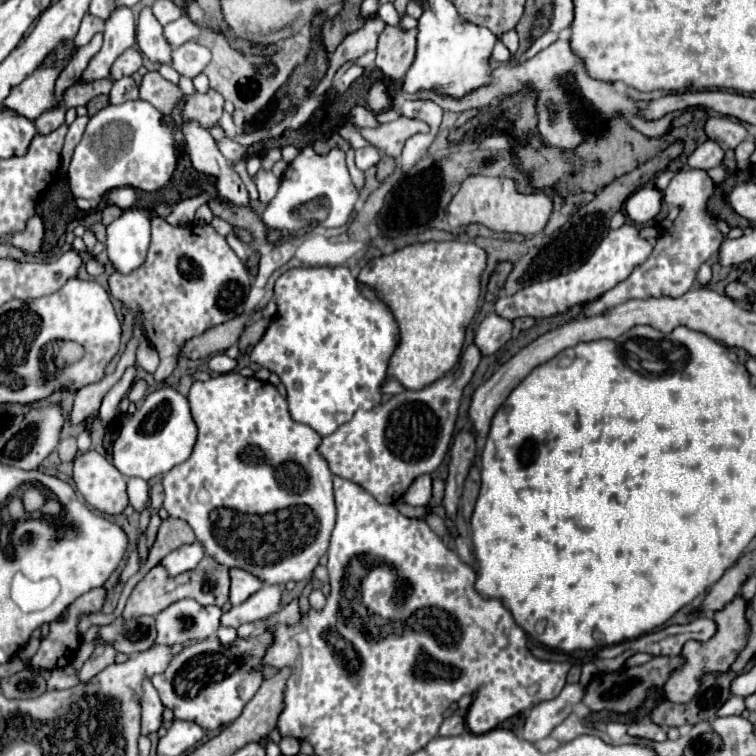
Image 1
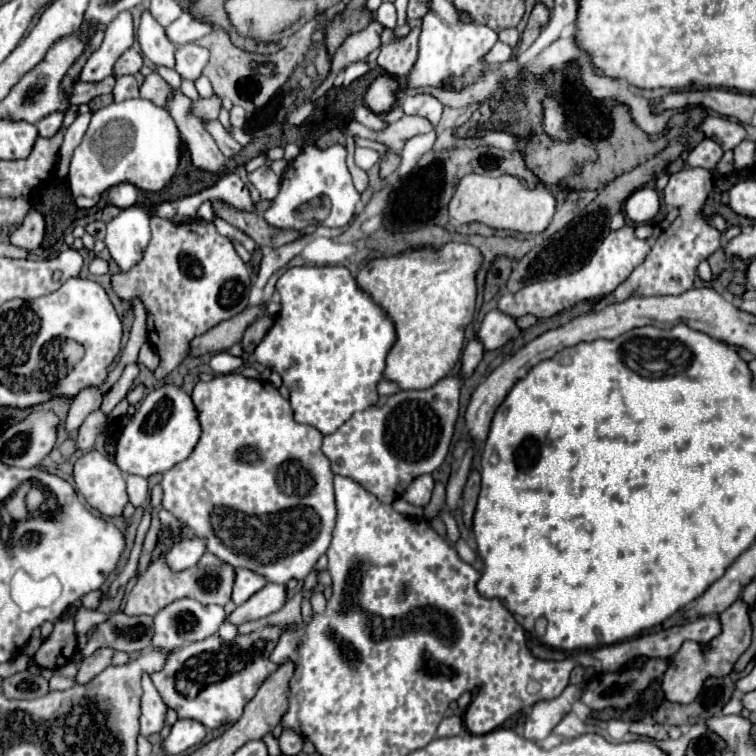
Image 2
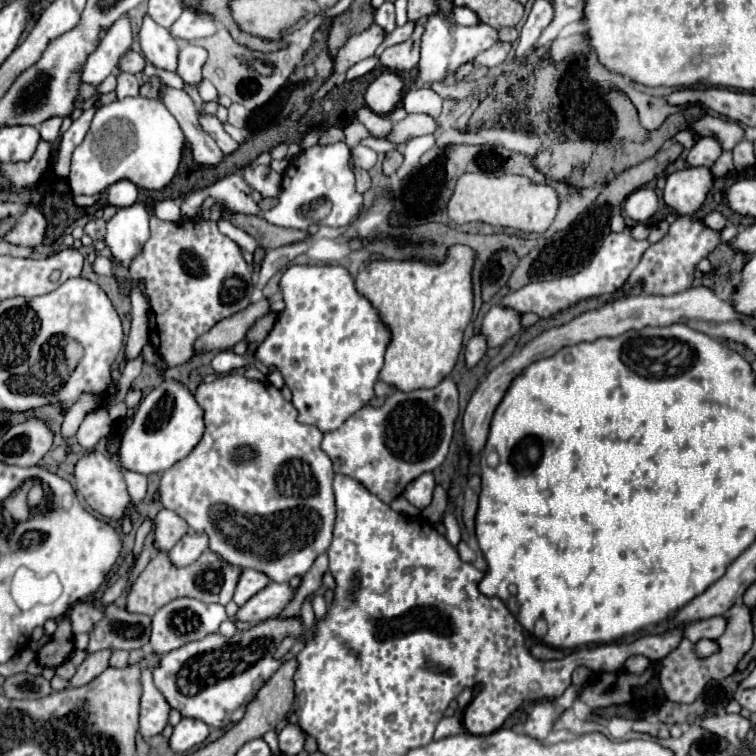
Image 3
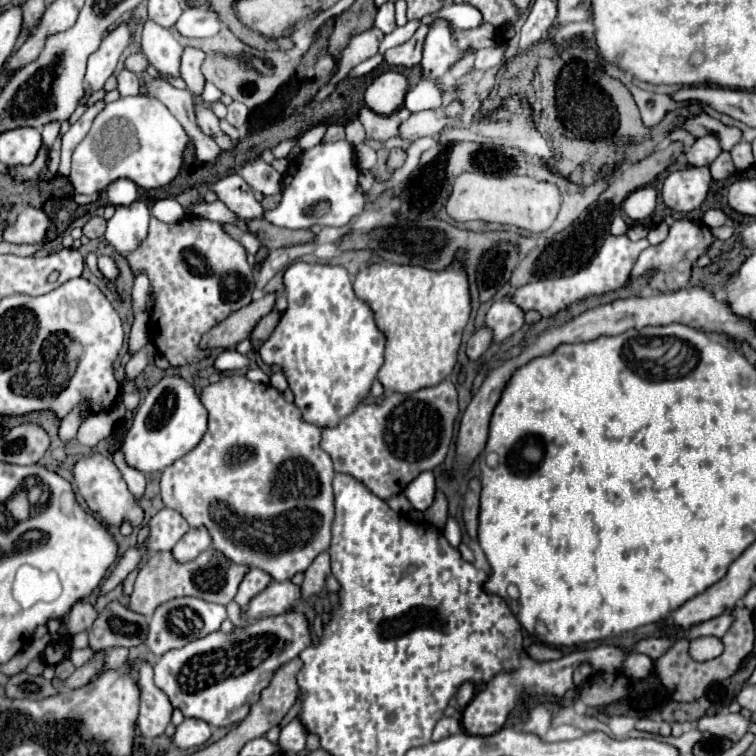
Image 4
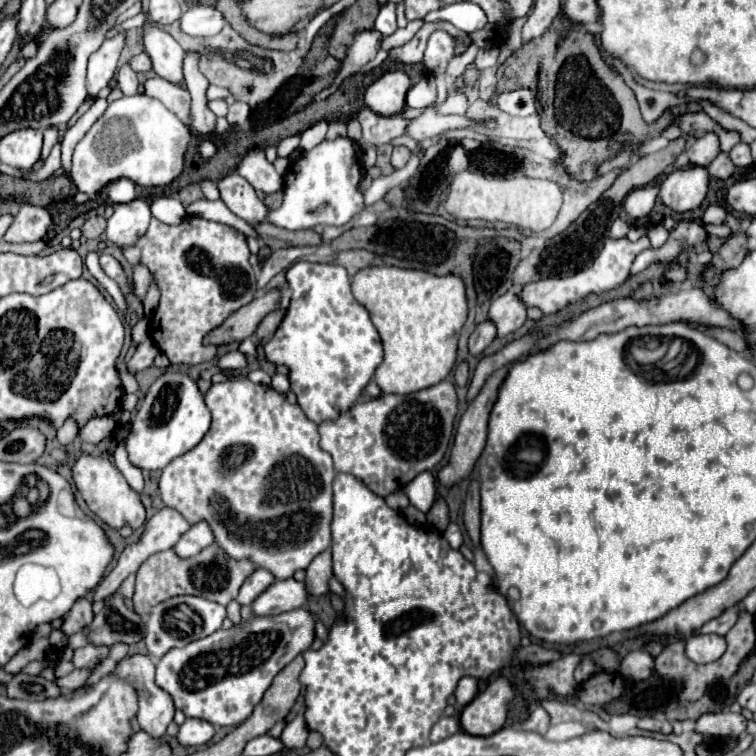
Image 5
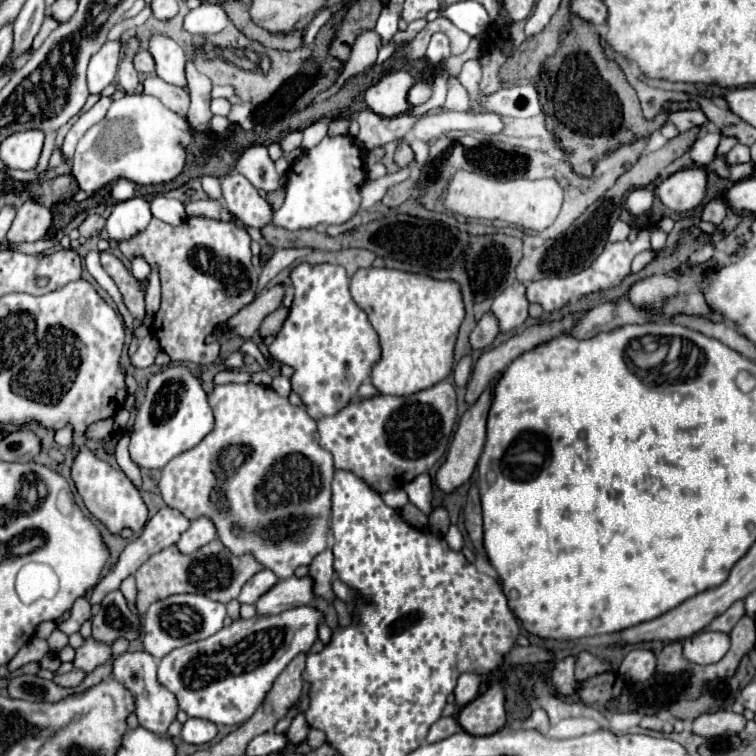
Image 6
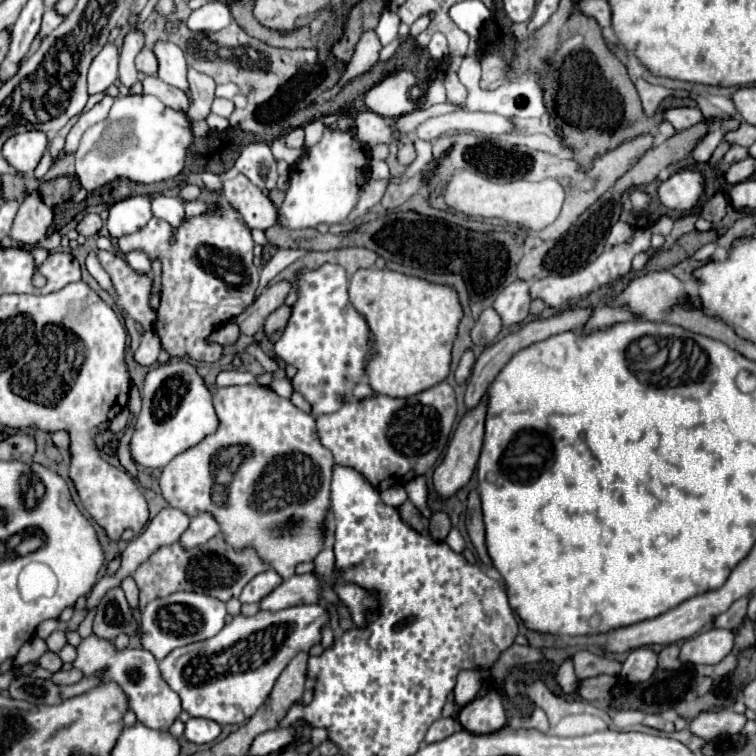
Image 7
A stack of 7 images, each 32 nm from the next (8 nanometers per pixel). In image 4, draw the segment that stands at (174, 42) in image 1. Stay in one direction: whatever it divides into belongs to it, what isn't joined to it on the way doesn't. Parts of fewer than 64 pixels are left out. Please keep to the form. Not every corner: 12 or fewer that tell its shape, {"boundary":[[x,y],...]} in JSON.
{"boundary":[[186,8],[174,24],[184,38],[206,38],[222,22],[208,8]]}

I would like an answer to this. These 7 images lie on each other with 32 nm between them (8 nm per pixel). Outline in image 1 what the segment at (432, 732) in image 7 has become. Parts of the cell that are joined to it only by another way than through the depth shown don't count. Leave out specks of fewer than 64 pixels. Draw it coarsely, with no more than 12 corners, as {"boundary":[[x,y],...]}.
{"boundary":[[458,714],[446,718],[440,736],[458,736],[466,730]]}

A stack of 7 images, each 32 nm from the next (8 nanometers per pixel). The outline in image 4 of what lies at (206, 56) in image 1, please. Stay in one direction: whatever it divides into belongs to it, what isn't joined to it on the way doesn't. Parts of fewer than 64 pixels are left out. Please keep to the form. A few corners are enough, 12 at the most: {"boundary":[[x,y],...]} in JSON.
{"boundary":[[184,48],[180,76],[200,98],[204,76],[196,66],[200,48]]}

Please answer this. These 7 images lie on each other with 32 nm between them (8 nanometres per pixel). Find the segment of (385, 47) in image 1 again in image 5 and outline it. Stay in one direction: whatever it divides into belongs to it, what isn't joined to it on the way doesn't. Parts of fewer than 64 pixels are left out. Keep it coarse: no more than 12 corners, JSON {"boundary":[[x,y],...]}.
{"boundary":[[444,22],[426,24],[404,46],[392,48],[388,58],[402,64],[418,64],[424,56],[426,38]]}

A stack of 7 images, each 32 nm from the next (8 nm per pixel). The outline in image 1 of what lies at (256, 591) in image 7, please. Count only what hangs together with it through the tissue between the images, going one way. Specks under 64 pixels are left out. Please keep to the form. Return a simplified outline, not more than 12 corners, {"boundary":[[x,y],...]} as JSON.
{"boundary":[[240,568],[230,572],[230,604],[242,604],[262,586]]}

